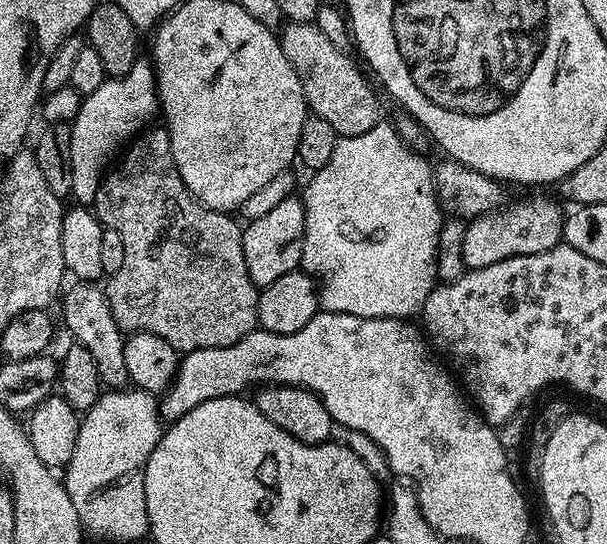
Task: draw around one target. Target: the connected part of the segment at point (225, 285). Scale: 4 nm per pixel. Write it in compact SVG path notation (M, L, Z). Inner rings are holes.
M148 128L126 146L123 162L104 176L95 196L95 216L105 227L121 235L125 247L121 268L106 278L109 310L123 331L161 335L180 354L198 349L227 349L258 324L259 289L250 279L245 264L243 229L230 212L208 209L190 193L175 166L170 135L166 128L155 128Z

